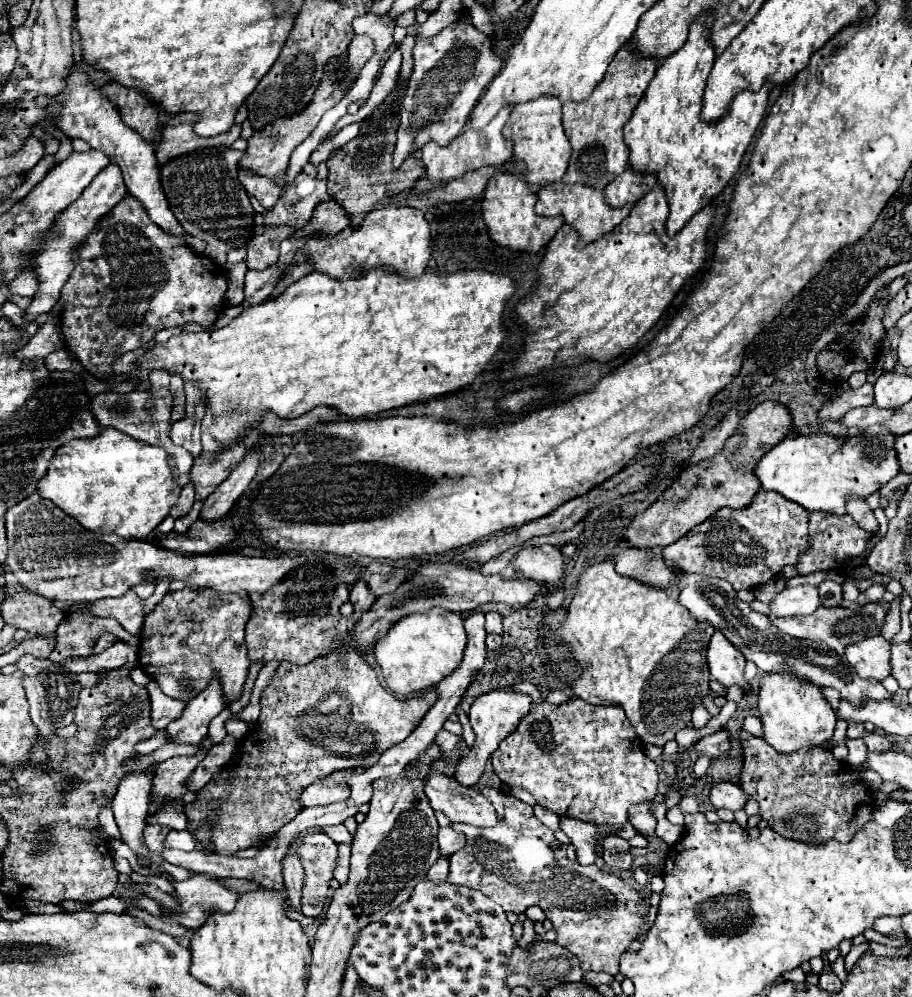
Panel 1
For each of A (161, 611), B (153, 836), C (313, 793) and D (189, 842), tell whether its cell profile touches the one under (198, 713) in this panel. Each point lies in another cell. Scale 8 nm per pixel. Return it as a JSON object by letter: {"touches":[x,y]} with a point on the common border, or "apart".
{"A":{"touches":[207,687]},"B":"apart","C":"apart","D":"apart"}

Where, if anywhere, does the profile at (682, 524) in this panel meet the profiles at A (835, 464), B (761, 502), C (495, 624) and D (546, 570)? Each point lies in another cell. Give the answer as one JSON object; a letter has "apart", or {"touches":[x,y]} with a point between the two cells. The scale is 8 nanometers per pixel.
{"A":{"touches":[761,458]},"B":{"touches":[710,516]},"C":"apart","D":"apart"}

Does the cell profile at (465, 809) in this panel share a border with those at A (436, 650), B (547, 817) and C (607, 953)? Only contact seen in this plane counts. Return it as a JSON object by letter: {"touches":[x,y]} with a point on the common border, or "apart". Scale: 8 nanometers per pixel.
{"A":"apart","B":"apart","C":{"touches":[480,826]}}

